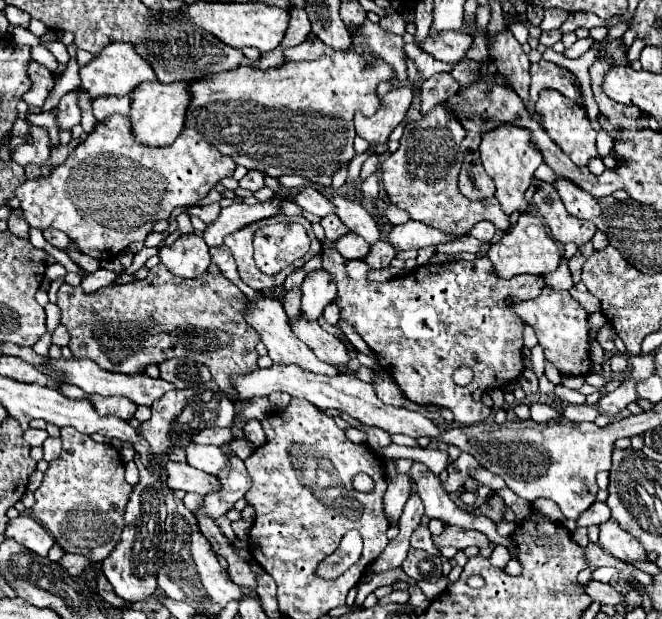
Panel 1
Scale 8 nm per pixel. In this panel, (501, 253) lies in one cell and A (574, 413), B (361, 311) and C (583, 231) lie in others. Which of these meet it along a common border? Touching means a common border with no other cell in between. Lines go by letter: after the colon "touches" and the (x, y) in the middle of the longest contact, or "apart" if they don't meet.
A: apart
B: touches (512, 276)
C: touches (545, 226)

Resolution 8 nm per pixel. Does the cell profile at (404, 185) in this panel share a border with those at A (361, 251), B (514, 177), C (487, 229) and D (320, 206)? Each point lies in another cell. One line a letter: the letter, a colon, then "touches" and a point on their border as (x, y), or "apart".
A: apart
B: touches (500, 206)
C: touches (483, 220)
D: apart

